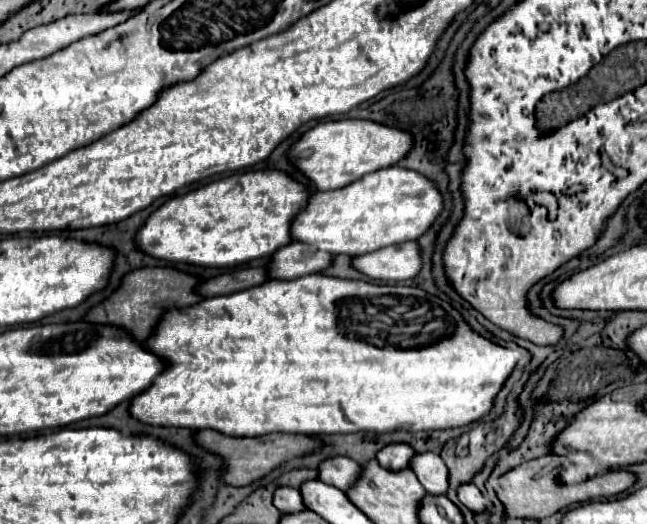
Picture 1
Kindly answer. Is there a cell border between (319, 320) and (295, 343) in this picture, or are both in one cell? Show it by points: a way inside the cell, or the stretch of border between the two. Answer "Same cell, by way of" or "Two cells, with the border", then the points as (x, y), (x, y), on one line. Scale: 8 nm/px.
Same cell, by way of (317, 319)

